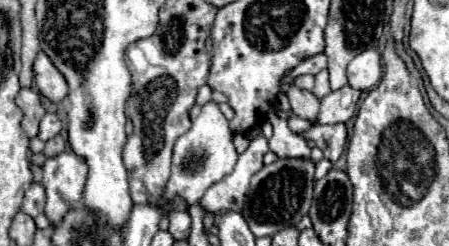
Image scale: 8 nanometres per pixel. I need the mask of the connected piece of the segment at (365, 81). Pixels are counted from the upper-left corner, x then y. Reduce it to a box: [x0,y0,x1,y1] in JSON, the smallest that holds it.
[347,48,381,90]

